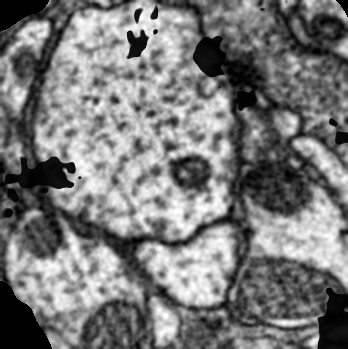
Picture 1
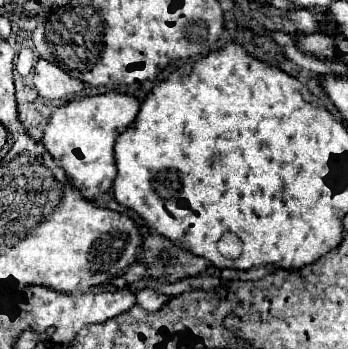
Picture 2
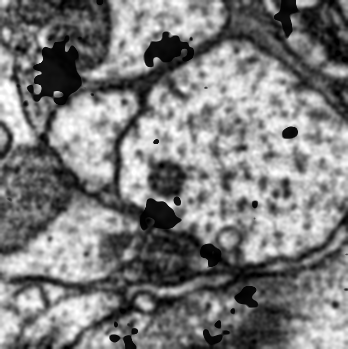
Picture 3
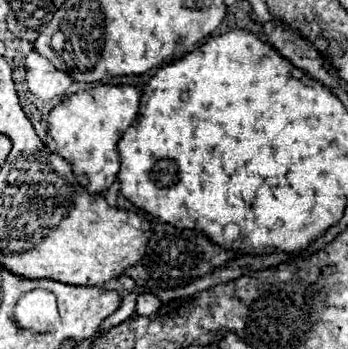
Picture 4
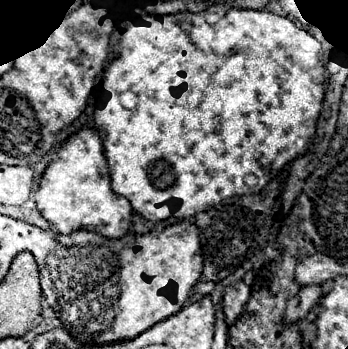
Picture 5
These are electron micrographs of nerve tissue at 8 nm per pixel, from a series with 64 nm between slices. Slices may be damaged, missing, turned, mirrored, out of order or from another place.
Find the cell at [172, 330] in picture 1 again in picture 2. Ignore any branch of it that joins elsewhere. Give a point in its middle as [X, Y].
[52, 82]

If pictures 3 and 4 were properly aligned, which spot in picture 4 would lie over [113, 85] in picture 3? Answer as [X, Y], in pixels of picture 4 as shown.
[109, 88]

